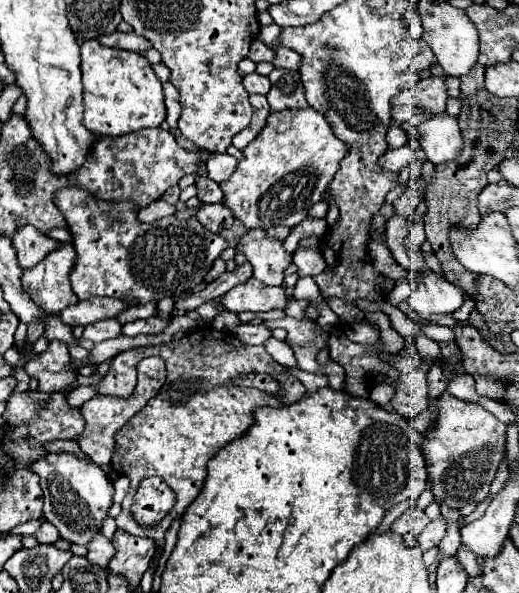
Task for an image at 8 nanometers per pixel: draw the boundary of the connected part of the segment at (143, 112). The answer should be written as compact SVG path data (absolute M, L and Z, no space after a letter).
M97 40L81 46L83 74L83 124L97 136L119 136L141 128L161 126L165 120L165 96L161 80L155 76L149 60L139 52L109 48Z

